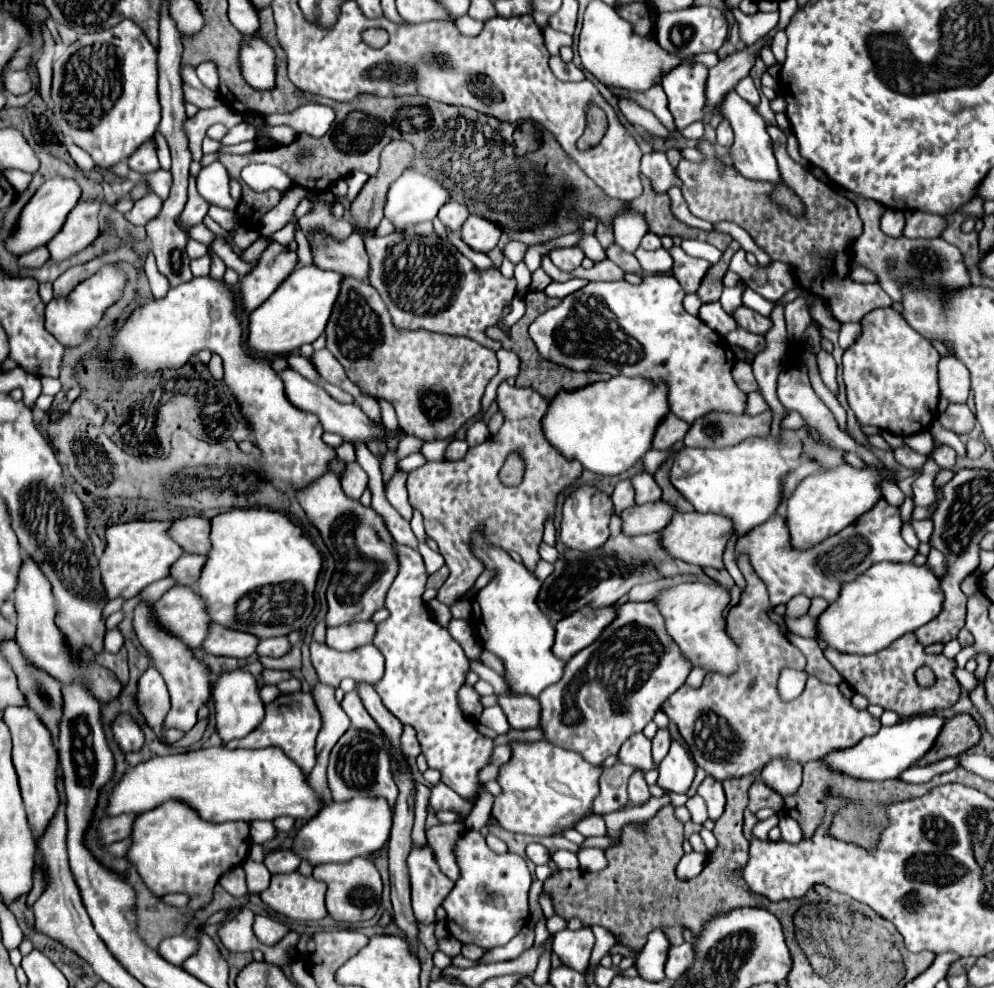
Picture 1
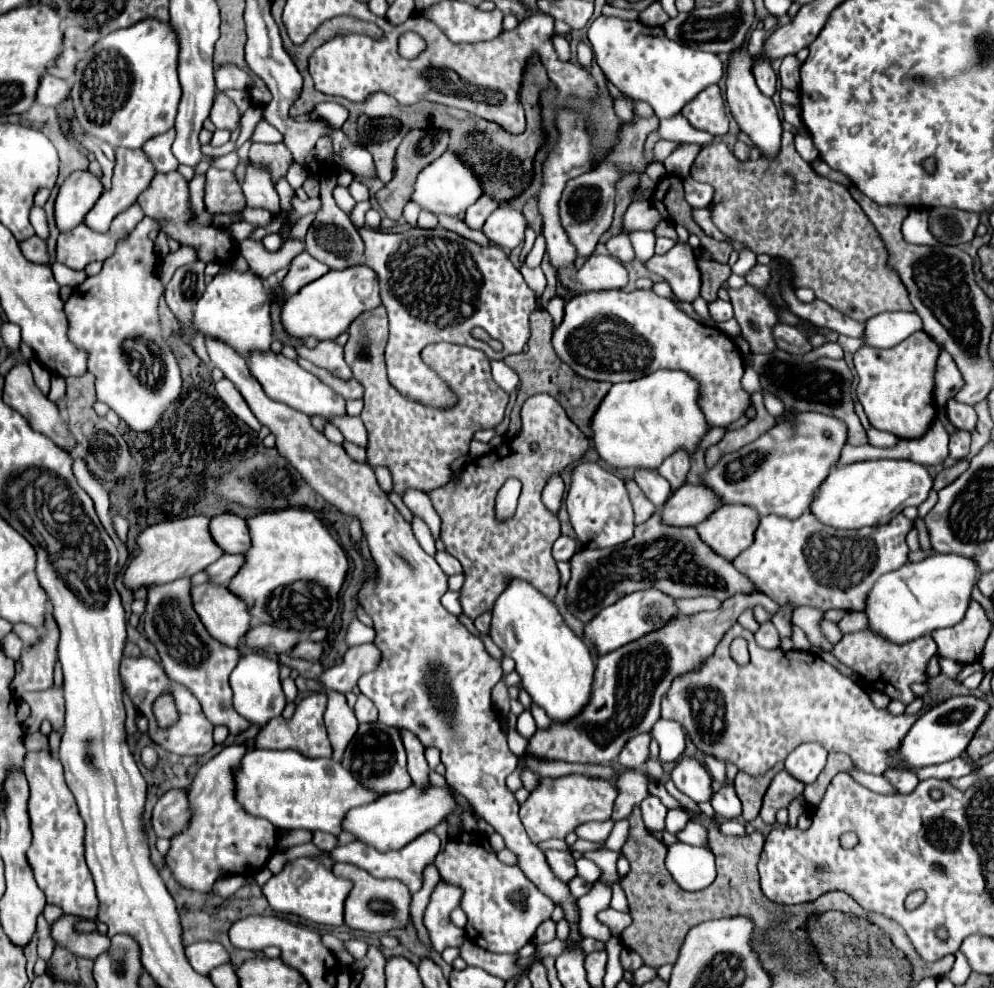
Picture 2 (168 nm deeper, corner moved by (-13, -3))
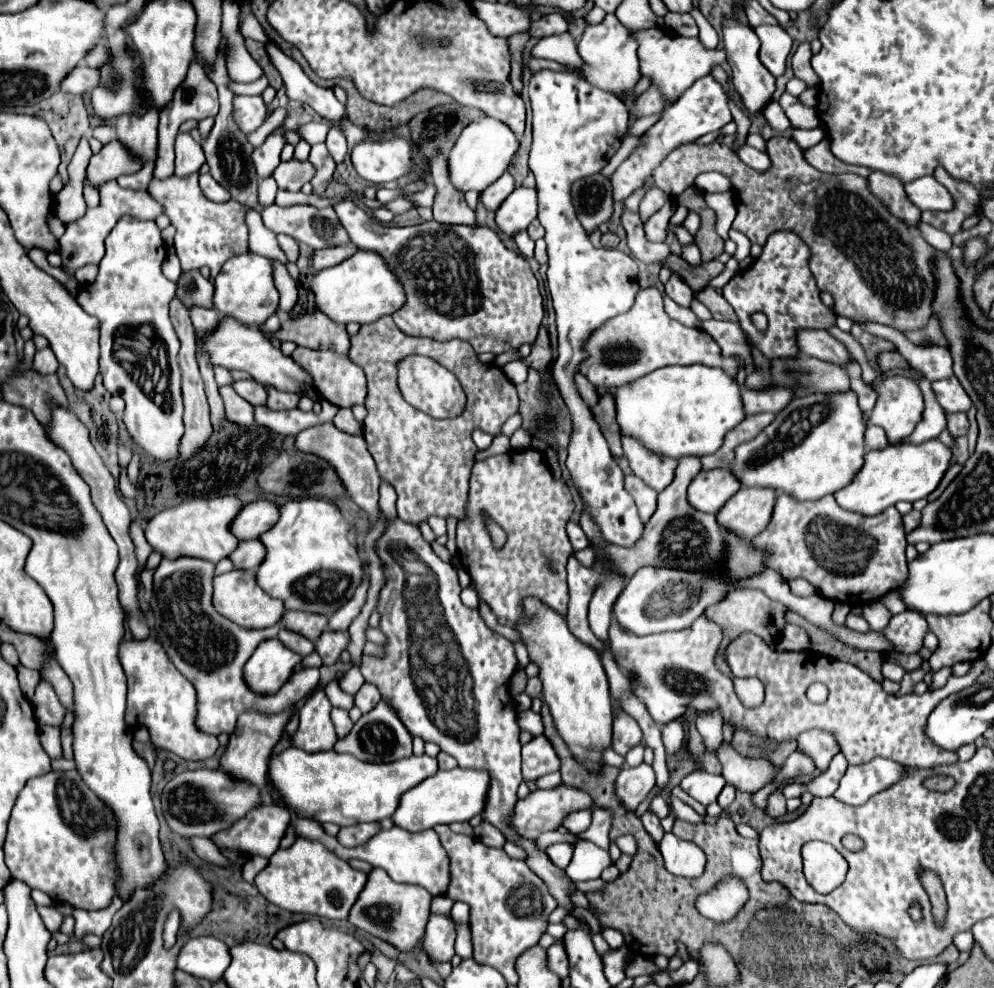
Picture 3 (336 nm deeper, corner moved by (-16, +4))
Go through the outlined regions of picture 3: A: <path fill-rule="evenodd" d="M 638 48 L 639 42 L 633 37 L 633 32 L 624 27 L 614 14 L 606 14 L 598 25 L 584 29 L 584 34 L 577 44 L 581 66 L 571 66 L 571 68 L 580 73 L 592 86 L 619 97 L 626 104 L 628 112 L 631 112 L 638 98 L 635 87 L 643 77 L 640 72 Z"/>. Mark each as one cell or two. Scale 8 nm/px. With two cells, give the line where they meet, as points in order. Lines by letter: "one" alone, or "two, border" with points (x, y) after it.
A: one

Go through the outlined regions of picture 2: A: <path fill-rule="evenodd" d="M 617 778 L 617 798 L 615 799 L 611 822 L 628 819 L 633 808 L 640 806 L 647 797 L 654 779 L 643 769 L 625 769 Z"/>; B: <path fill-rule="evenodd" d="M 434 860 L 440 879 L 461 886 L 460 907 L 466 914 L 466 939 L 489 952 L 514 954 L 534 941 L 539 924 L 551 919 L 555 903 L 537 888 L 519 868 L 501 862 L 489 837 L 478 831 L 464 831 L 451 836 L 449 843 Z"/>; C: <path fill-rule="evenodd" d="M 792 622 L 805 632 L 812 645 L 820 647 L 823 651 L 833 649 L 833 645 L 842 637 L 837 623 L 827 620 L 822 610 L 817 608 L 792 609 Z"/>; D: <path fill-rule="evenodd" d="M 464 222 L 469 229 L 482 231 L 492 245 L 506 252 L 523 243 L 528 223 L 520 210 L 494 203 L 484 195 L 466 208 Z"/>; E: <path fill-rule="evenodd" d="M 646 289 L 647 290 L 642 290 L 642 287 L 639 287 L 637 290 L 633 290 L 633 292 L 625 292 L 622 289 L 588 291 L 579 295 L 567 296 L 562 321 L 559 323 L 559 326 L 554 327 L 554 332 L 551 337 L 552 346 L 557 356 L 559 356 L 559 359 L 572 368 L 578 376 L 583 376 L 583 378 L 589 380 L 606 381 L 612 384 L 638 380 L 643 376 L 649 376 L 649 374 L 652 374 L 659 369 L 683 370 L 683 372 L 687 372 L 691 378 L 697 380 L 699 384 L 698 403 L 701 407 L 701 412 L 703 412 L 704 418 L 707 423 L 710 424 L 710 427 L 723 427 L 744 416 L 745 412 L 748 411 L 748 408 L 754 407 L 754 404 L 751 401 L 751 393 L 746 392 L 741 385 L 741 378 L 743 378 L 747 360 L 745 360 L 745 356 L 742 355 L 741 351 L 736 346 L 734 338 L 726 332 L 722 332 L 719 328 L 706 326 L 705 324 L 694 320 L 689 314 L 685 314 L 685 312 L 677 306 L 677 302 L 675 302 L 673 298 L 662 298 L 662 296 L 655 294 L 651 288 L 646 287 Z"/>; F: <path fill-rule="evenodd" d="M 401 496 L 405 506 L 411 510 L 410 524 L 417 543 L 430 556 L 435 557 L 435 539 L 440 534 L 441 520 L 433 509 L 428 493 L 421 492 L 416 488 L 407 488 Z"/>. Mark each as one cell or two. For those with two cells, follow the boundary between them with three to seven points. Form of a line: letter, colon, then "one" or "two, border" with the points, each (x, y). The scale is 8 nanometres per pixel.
A: one
B: one
C: two, border (824, 617), (819, 621), (818, 627), (822, 635), (834, 644)
D: two, border (499, 204), (486, 218), (482, 225), (482, 230)
E: one
F: two, border (412, 514), (416, 513), (426, 523), (434, 539)

